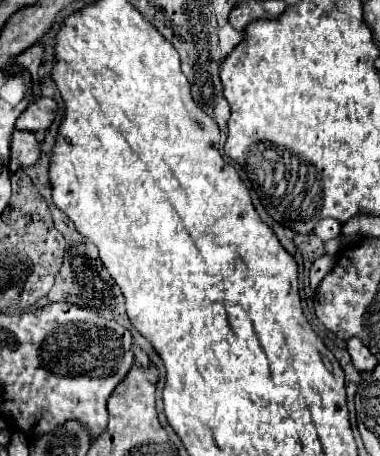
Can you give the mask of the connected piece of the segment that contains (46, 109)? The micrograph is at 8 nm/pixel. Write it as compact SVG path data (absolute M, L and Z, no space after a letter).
M37 98L29 108L19 116L17 130L47 130L57 114L57 102L53 98Z

